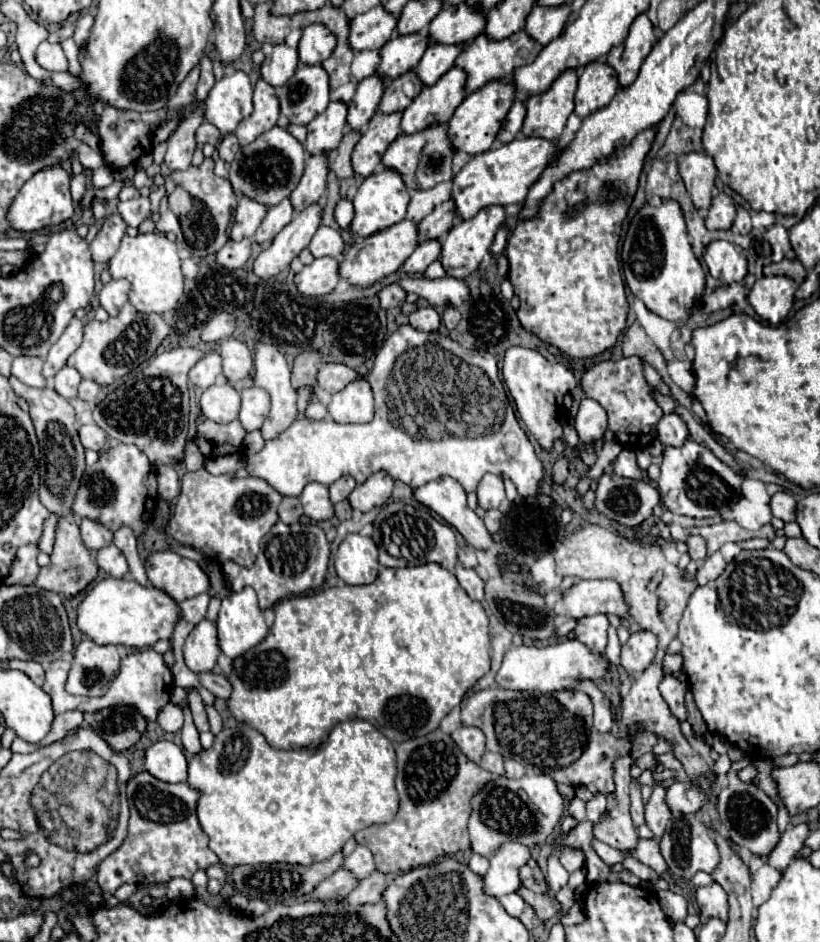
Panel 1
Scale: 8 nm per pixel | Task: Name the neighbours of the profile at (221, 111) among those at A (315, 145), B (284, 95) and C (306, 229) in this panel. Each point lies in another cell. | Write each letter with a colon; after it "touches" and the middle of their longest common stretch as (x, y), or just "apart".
A: apart
B: apart
C: apart

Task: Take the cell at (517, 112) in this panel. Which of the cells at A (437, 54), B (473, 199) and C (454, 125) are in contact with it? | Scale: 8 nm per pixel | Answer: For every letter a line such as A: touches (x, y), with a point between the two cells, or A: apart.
A: apart
B: touches (510, 140)
C: touches (504, 120)

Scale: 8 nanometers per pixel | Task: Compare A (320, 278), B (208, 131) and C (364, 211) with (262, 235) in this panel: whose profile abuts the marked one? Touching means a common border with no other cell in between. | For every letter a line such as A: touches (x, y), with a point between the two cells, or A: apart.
A: apart
B: apart
C: apart

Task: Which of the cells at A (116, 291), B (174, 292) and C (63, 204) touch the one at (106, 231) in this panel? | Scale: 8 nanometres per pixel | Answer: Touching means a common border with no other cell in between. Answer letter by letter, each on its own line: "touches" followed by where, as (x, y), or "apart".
A: apart
B: touches (117, 249)
C: apart

